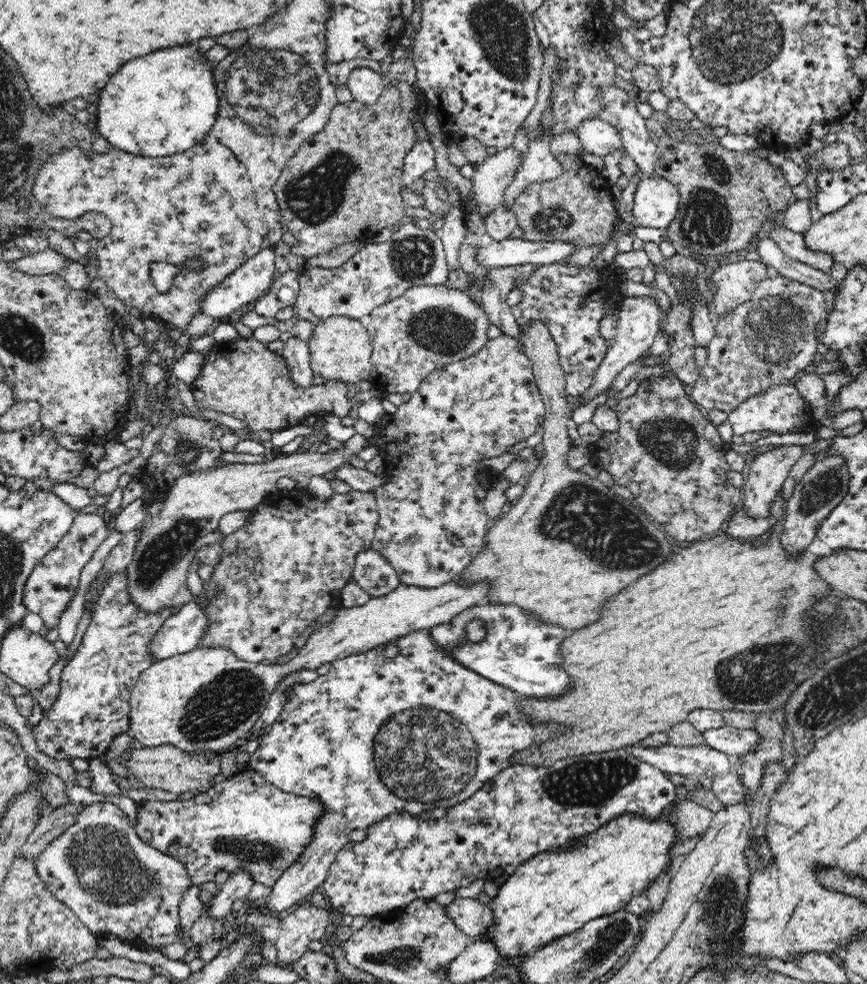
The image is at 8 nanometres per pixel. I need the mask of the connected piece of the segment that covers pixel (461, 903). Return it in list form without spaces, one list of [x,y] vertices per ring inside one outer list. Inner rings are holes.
[[[456,897],[452,904],[445,906],[445,911],[456,928],[476,940],[482,938],[495,921],[488,905],[476,899]]]

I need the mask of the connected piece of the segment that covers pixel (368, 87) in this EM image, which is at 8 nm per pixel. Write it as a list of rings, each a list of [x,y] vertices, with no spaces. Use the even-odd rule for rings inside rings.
[[[356,67],[352,70],[346,85],[354,100],[366,106],[374,105],[385,87],[382,77],[368,67]]]

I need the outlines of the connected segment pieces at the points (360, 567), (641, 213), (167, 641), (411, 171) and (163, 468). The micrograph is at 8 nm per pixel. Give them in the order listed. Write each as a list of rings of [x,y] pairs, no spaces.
[[[368,548],[356,556],[352,580],[365,590],[369,596],[386,596],[401,582],[395,568],[373,548]]]
[[[643,177],[634,196],[636,226],[668,228],[680,210],[678,189],[663,177]]]
[[[194,601],[180,607],[176,616],[170,616],[164,626],[150,640],[148,651],[158,661],[178,654],[187,654],[198,648],[208,630],[208,617]]]
[[[416,141],[405,157],[401,187],[409,188],[424,174],[436,168],[436,150],[428,141]]]
[[[178,414],[165,427],[162,438],[153,446],[152,455],[148,458],[147,464],[138,474],[135,474],[138,482],[142,484],[145,499],[148,500],[151,507],[162,502],[176,482],[176,478],[226,464],[220,458],[220,454],[223,453],[220,439],[225,428],[216,421],[196,420],[196,418],[184,414]]]

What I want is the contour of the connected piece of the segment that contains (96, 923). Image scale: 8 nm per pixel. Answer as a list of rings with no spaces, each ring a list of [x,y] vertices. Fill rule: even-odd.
[[[97,802],[84,806],[84,810],[76,816],[76,822],[70,826],[68,831],[64,831],[60,836],[54,838],[54,840],[52,840],[52,842],[36,857],[34,864],[36,872],[40,875],[42,881],[46,883],[48,890],[52,892],[53,896],[63,904],[68,905],[68,908],[70,908],[75,916],[88,926],[91,932],[115,934],[127,942],[138,940],[138,942],[144,942],[148,947],[157,950],[164,948],[164,946],[170,946],[170,944],[174,944],[174,942],[187,942],[186,937],[180,938],[178,930],[182,927],[181,918],[179,917],[180,904],[183,895],[189,890],[188,888],[192,886],[192,881],[190,881],[191,875],[188,874],[188,869],[186,869],[184,863],[160,852],[160,850],[144,842],[140,836],[138,836],[138,833],[136,832],[135,827],[130,823],[128,816],[113,803]]]

